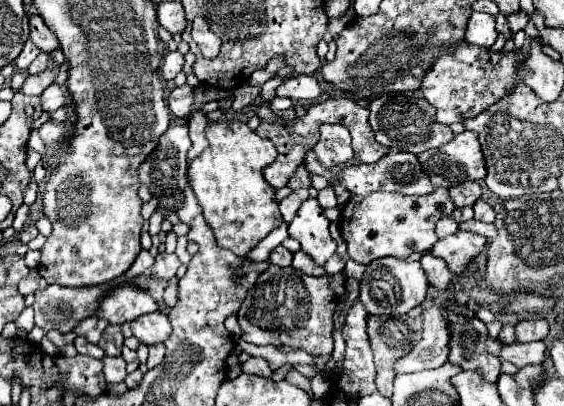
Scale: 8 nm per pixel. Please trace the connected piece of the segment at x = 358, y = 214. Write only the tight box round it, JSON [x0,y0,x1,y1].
[338,187,454,263]

